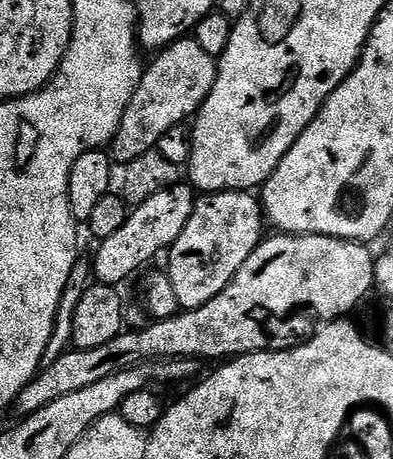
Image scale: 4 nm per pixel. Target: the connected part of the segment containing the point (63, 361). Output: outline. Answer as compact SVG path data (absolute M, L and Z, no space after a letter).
M273 233L273 236L271 235L262 238L260 245L255 249L255 253L251 253L251 257L247 257L247 261L243 261L243 269L239 269L239 273L235 273L235 277L229 282L227 289L223 289L223 293L219 293L211 301L207 301L207 305L203 305L194 311L181 311L170 319L159 319L150 322L150 327L145 327L142 331L126 330L119 337L115 337L115 341L107 341L107 345L99 345L99 349L70 349L66 351L64 355L38 371L35 378L25 386L25 390L21 392L21 396L16 401L16 410L21 410L20 414L25 417L34 415L39 409L51 405L51 401L59 401L59 397L67 397L67 393L79 393L79 389L87 389L89 385L95 385L97 381L103 381L103 377L111 377L120 371L140 367L150 361L159 359L195 359L198 361L217 359L216 361L228 361L238 355L254 355L257 351L289 351L293 347L298 347L300 343L305 343L313 338L326 323L335 323L339 319L346 318L350 314L348 311L355 310L364 301L365 294L371 289L374 290L375 255L369 252L370 248L366 244L351 239L327 237L326 235L291 235L288 233Z

